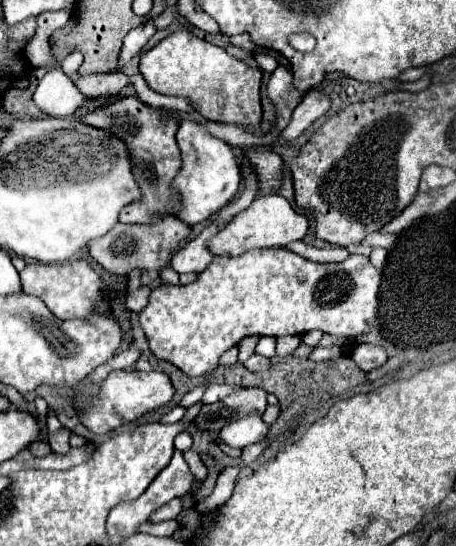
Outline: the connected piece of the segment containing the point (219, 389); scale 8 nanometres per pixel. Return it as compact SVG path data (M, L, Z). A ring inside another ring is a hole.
M210 384L208 390L206 390L206 394L204 394L204 398L202 398L202 402L204 402L204 404L212 404L212 402L226 398L228 394L232 394L232 392L240 390L240 388L244 388L244 386L232 386L232 384Z

